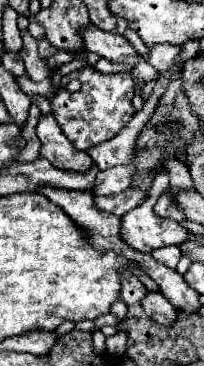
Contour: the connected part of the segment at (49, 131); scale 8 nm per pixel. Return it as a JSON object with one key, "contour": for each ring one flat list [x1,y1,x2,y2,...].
{"contour":[[42,115,38,123,38,139,42,143,40,157,50,161,54,167,64,171,76,171,86,173,92,167,92,159,86,151,78,151,66,135,62,135,62,129,54,121,52,115]]}

